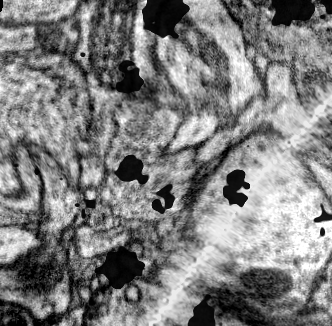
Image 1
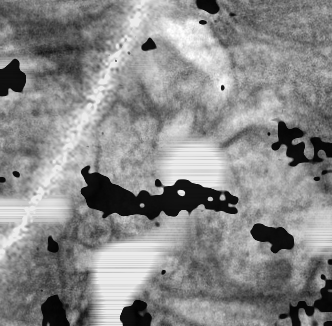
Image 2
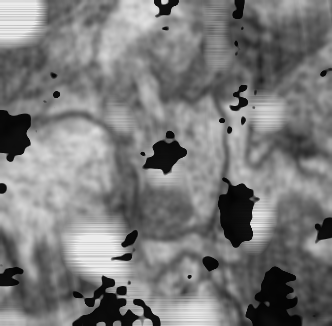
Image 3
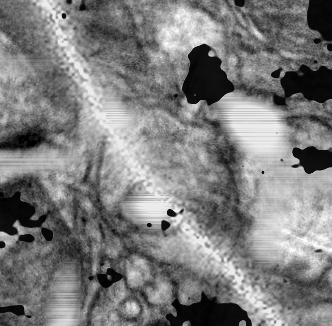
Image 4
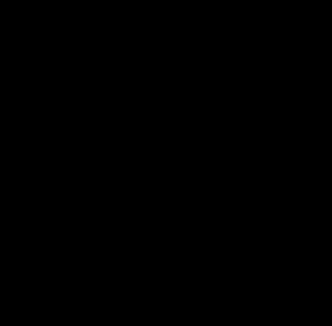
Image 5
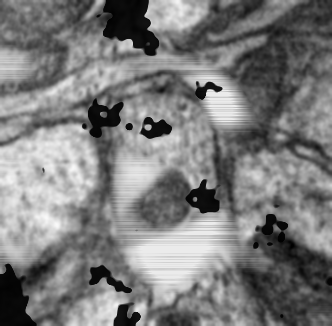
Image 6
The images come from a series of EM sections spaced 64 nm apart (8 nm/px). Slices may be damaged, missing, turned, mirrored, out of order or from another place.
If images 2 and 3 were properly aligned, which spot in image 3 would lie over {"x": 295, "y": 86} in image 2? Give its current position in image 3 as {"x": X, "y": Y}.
{"x": 26, "y": 78}

